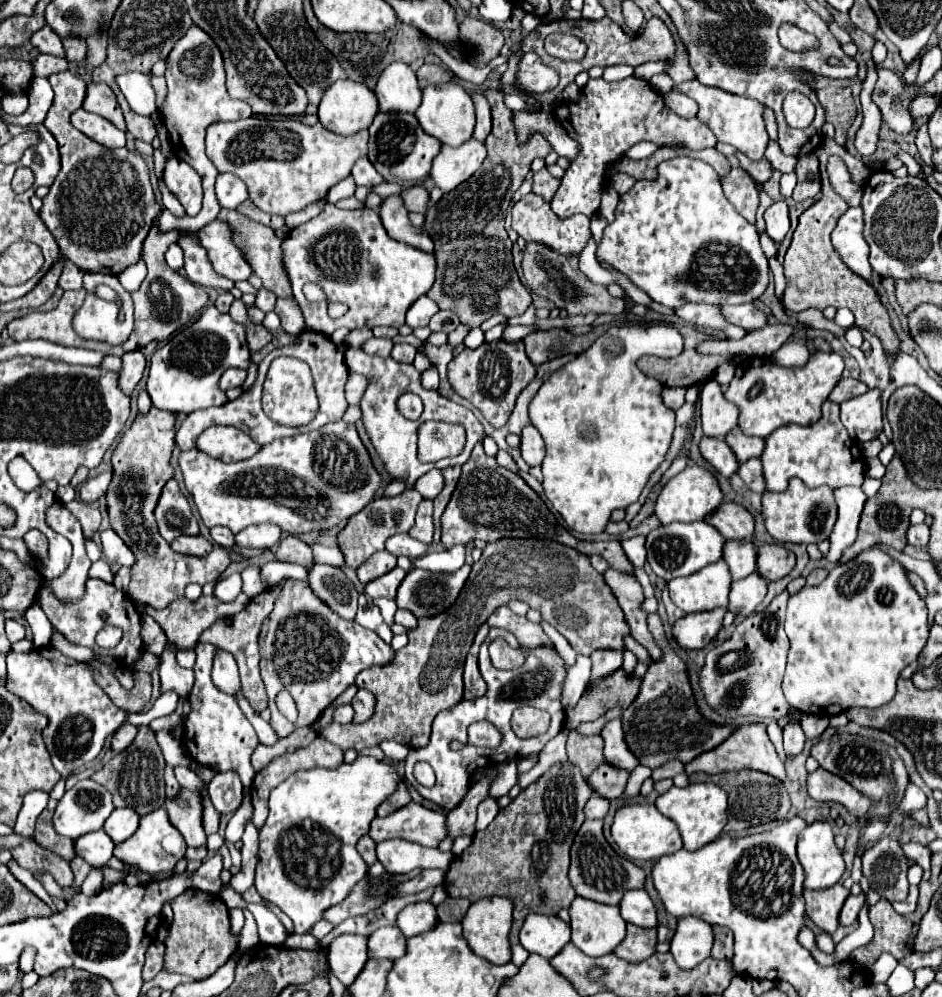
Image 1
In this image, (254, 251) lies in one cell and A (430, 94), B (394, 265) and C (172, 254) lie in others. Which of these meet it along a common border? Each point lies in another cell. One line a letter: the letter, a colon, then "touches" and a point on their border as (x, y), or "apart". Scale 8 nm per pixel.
A: apart
B: touches (285, 269)
C: apart

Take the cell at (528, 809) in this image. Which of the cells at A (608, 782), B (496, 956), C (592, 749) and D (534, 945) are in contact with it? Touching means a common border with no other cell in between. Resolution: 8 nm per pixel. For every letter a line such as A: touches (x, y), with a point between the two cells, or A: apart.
A: touches (589, 785)
B: touches (501, 896)
C: touches (577, 767)
D: touches (526, 917)

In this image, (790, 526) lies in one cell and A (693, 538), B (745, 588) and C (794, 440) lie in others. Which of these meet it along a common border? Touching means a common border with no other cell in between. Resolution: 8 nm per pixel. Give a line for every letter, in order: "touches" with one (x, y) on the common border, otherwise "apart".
A: apart
B: apart
C: touches (803, 483)

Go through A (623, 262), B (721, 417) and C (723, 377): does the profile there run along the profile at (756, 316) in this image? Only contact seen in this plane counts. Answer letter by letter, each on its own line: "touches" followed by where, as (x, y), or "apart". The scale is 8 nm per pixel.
A: touches (737, 304)
B: apart
C: apart

